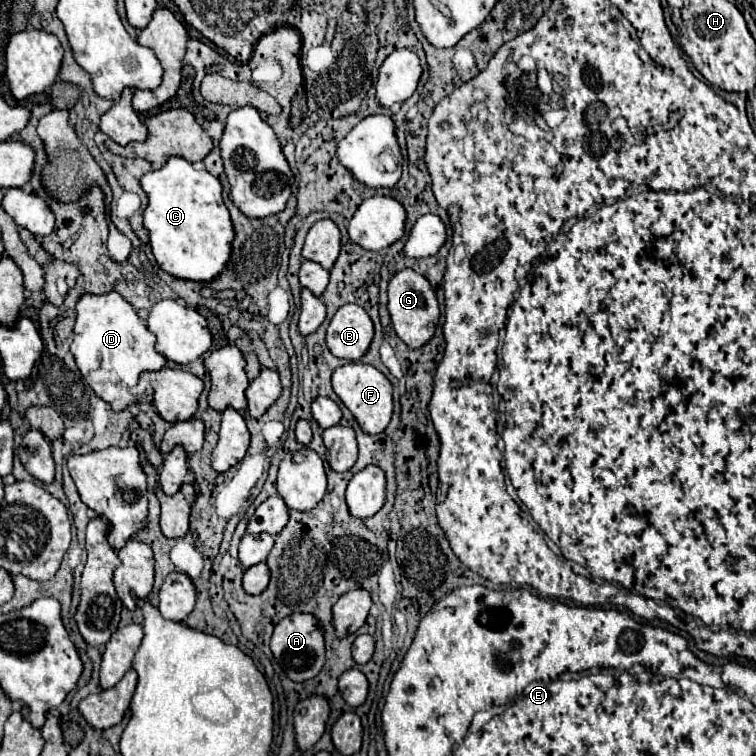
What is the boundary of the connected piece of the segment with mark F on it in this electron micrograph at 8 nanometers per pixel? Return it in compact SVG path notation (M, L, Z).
M350 362L334 370L332 374L332 386L338 398L344 402L344 406L354 414L360 428L368 434L382 434L386 426L390 424L394 400L392 400L392 384L390 380L374 366L362 364L362 362Z

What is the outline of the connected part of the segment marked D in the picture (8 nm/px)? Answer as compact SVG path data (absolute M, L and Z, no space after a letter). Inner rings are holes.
M112 290L106 294L84 294L76 304L76 312L78 312L78 318L74 324L74 342L70 346L70 350L76 358L76 364L84 376L84 380L88 382L88 386L96 392L96 396L106 400L114 412L120 412L136 402L136 396L132 396L128 390L130 390L130 386L136 386L138 376L144 370L164 368L166 358L154 348L156 336L148 330L146 322L136 314L132 304L124 296L120 296L118 292Z

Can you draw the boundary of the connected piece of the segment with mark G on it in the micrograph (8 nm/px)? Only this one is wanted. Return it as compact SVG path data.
M406 268L398 272L390 284L388 284L388 312L394 324L394 330L398 338L402 338L404 344L410 348L422 348L426 342L432 340L434 330L440 322L440 308L438 308L438 298L432 288L432 284L412 268Z

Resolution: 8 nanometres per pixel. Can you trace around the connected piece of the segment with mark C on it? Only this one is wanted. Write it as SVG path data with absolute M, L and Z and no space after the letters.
M170 158L162 168L144 174L140 184L148 194L144 226L150 232L150 246L160 268L182 280L216 280L228 266L234 240L234 226L222 200L220 180L184 158Z

